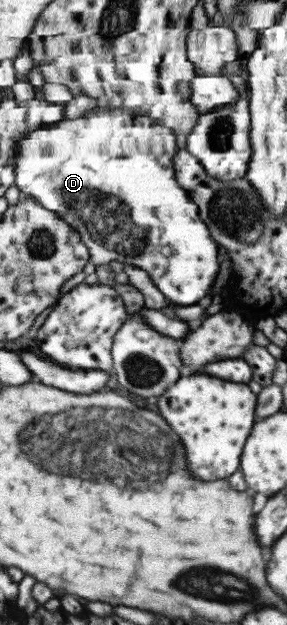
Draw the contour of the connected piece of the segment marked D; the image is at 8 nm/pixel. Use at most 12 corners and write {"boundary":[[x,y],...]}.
{"boundary":[[96,108],[19,141],[16,187],[176,305],[221,270],[176,132]]}

